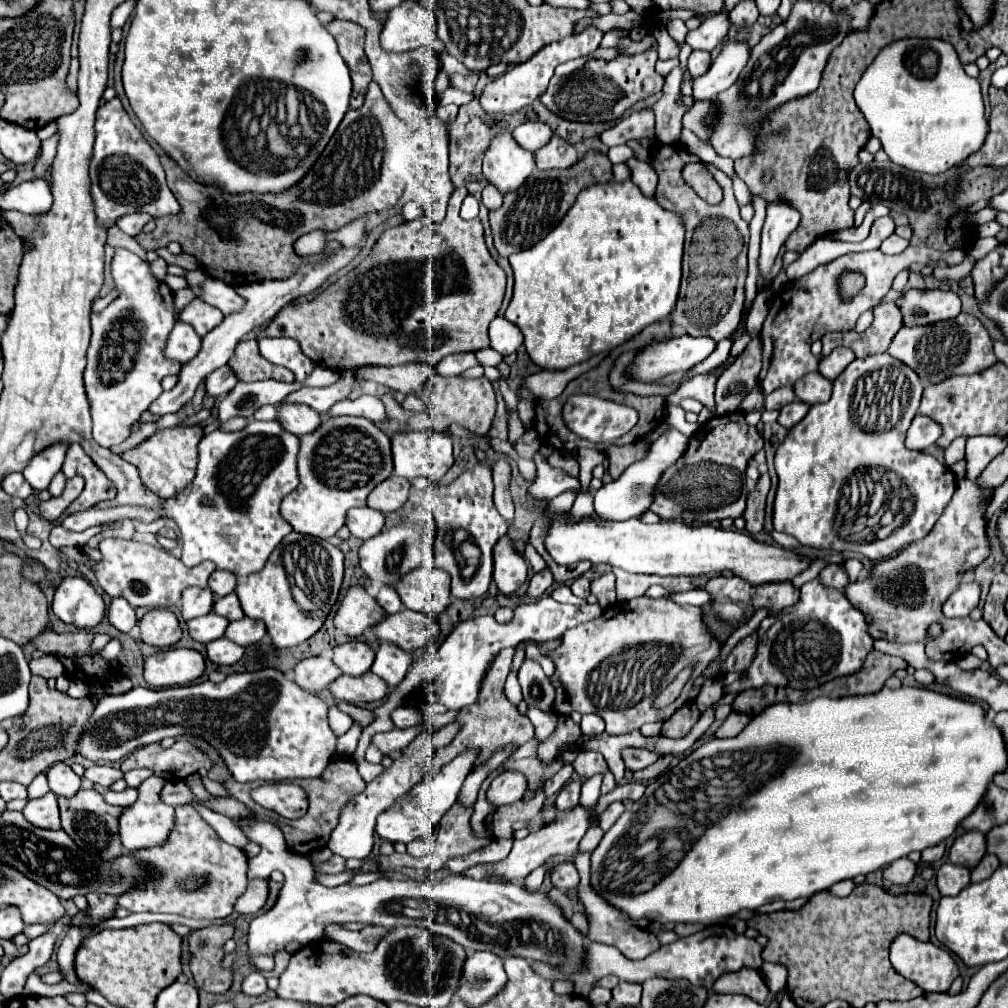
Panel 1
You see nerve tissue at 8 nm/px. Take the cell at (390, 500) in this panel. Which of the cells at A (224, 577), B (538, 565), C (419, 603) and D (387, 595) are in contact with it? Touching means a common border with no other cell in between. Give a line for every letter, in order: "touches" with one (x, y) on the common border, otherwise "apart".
A: apart
B: apart
C: apart
D: apart

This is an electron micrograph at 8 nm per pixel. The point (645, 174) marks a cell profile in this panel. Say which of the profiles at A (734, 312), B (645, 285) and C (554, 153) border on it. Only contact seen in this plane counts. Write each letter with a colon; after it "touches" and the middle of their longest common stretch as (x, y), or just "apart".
A: touches (658, 177)
B: touches (640, 188)
C: apart

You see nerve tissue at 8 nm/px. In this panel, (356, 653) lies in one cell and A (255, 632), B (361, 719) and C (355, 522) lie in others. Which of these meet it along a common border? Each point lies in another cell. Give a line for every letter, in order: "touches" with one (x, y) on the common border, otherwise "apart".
A: apart
B: apart
C: apart

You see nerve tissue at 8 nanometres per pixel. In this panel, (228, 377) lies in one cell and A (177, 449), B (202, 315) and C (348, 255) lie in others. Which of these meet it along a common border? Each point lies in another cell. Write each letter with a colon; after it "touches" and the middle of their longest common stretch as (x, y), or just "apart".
A: apart
B: apart
C: touches (214, 370)

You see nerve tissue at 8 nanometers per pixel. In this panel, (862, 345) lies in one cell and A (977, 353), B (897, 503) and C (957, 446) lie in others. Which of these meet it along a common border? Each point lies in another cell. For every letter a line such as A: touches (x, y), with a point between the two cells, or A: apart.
A: touches (893, 338)
B: touches (870, 355)
C: apart

